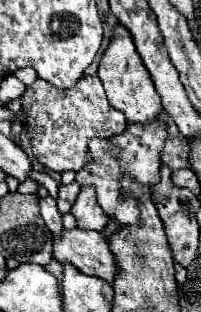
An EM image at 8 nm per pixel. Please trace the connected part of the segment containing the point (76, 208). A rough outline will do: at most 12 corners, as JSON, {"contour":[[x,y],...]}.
{"contour":[[83,187],[71,213],[79,229],[103,231],[109,217]]}

